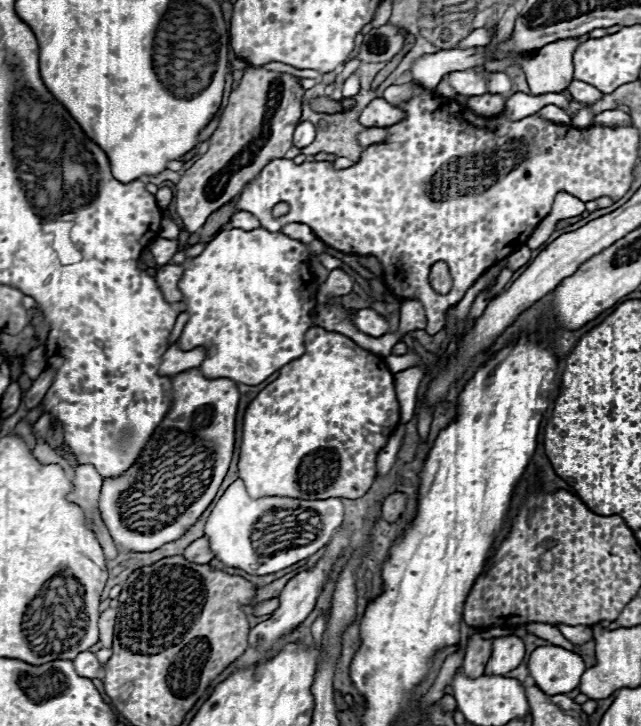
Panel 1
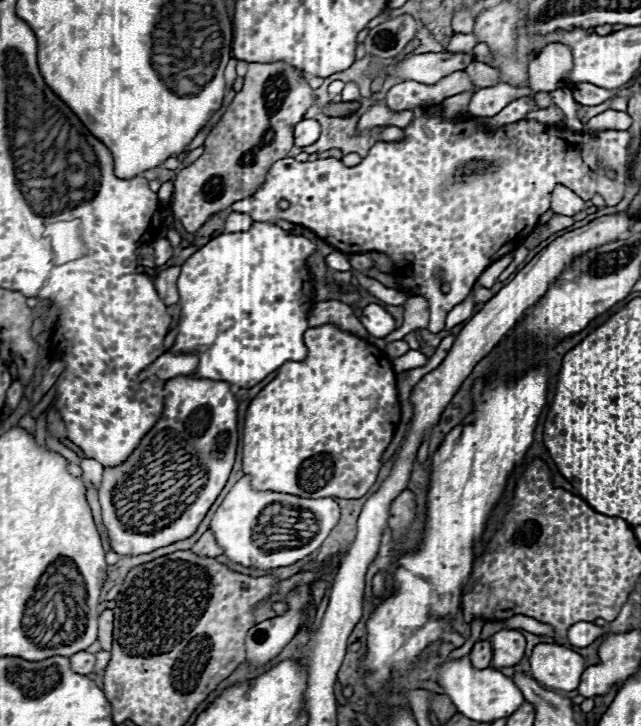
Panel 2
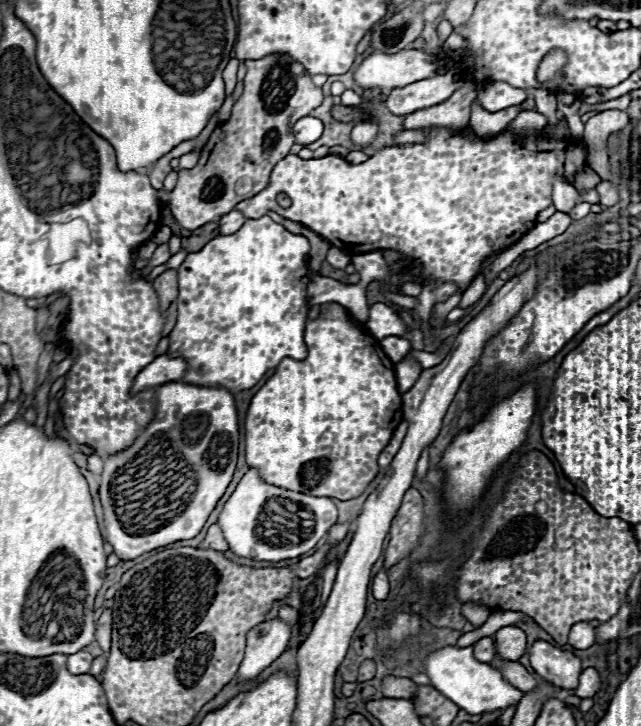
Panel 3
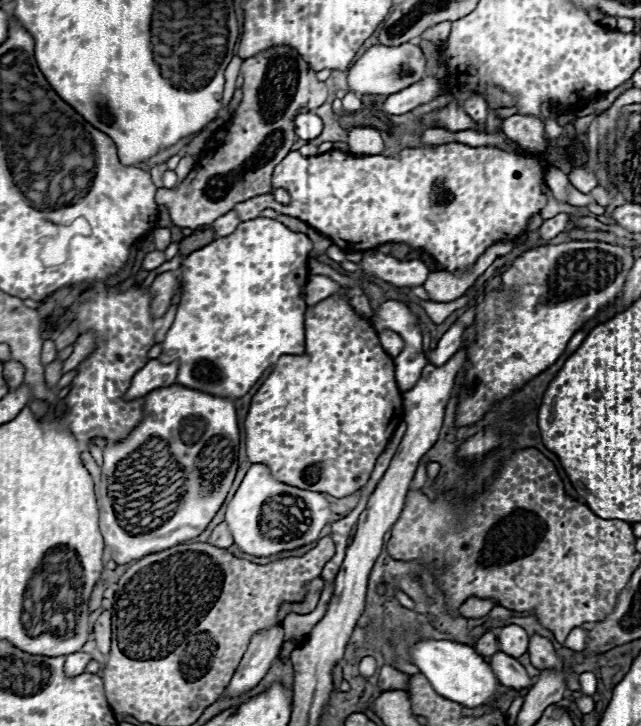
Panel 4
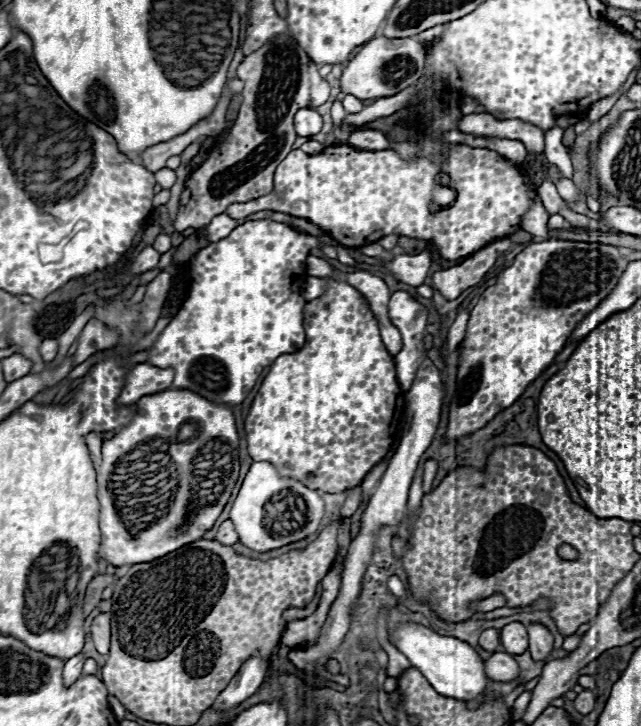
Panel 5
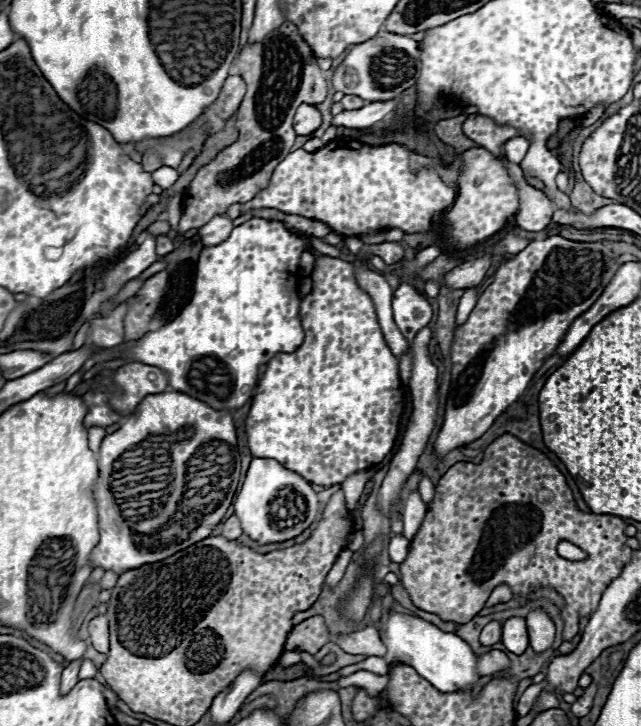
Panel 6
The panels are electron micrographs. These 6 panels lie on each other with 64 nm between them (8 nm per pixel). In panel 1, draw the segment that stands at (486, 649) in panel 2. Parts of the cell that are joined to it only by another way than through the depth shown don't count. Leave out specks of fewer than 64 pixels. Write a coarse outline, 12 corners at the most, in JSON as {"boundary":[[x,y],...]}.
{"boundary":[[470,638],[464,664],[466,676],[478,678],[492,656],[496,638]]}

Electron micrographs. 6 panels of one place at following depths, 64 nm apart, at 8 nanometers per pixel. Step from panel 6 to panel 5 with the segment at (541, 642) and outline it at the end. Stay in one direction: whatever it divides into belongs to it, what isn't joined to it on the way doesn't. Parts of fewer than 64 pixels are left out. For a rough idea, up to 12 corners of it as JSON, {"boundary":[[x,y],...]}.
{"boundary":[[530,624],[530,654],[552,660],[552,634],[542,624]]}

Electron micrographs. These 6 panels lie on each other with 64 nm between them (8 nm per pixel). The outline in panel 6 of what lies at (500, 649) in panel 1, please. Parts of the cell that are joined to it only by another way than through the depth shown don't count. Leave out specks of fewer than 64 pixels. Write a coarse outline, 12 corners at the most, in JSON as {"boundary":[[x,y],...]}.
{"boundary":[[524,618],[502,624],[502,644],[512,654],[528,648]]}

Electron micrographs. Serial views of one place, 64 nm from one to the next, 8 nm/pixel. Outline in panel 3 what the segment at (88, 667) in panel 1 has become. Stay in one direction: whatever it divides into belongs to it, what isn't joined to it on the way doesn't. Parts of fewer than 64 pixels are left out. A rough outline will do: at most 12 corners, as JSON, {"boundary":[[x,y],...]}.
{"boundary":[[88,652],[68,656],[72,674],[88,674],[94,656]]}

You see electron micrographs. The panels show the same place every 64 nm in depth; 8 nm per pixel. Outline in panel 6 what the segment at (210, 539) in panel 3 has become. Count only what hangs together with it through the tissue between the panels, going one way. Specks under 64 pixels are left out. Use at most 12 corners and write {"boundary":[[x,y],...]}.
{"boundary":[[236,516],[224,522],[222,536],[226,540],[238,540],[242,528]]}

